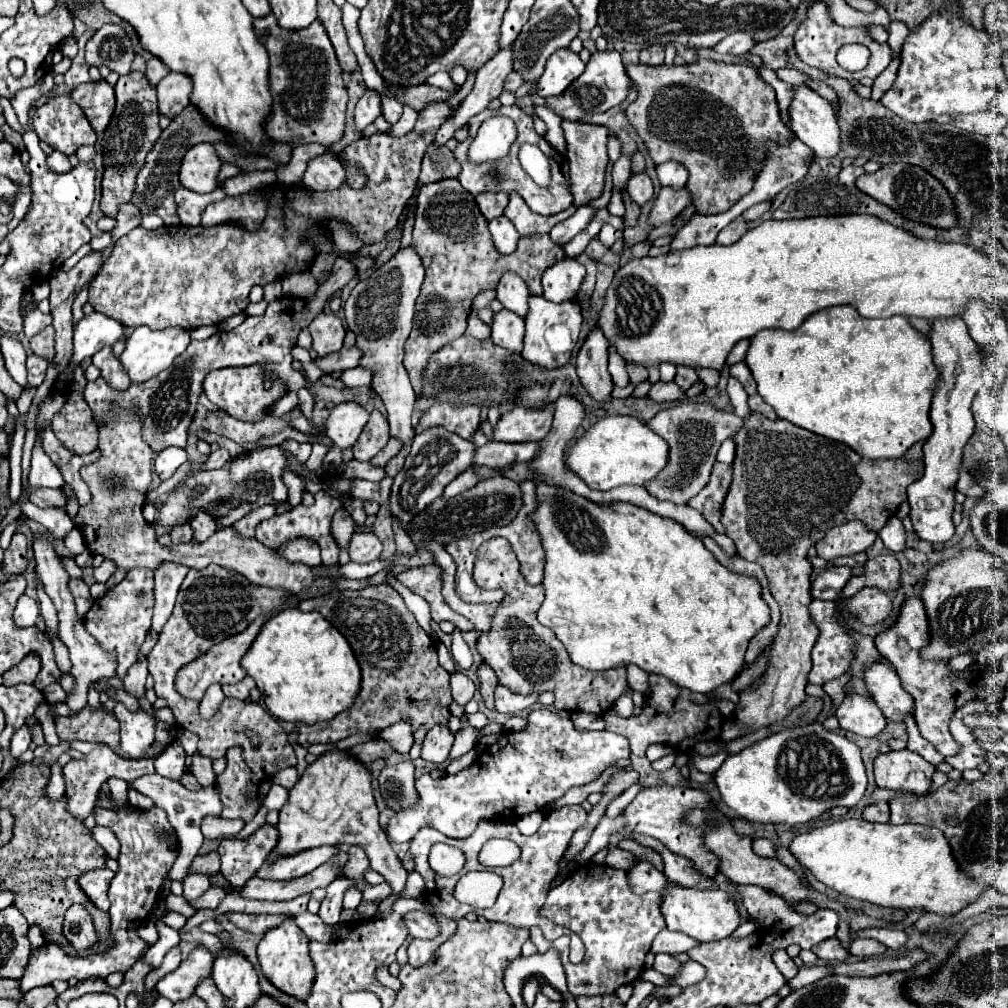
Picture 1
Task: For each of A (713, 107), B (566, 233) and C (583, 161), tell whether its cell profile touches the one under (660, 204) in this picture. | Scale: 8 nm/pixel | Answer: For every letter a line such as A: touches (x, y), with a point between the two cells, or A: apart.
A: touches (690, 194)
B: apart
C: apart

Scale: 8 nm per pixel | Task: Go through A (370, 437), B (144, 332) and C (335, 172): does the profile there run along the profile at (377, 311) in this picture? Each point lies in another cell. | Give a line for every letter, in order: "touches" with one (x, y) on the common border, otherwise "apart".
A: touches (388, 427)
B: apart
C: apart

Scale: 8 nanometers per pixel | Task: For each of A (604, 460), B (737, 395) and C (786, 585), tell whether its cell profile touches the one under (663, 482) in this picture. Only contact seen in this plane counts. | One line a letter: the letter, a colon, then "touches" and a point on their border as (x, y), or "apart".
A: touches (668, 450)
B: touches (738, 415)
C: touches (738, 430)

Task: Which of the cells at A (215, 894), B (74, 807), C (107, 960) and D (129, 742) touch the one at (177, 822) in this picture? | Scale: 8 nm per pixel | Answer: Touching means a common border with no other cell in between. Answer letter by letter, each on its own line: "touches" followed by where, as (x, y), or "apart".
A: apart
B: touches (142, 775)
C: touches (166, 816)
D: apart

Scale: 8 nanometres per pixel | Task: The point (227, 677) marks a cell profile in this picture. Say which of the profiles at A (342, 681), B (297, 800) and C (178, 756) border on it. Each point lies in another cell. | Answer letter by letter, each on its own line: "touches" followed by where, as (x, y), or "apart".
A: touches (250, 645)
B: apart
C: apart

